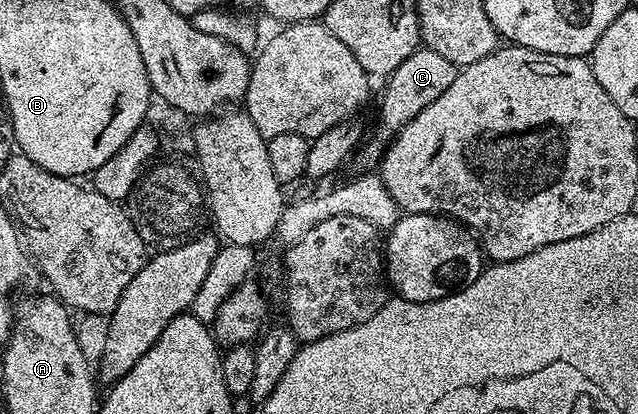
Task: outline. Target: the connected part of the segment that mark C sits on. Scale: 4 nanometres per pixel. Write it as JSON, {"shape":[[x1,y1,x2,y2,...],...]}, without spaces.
{"shape":[[419,47,414,53,407,55,407,59,403,59,403,63,399,63,399,67,395,67,395,71,389,74,384,82,385,90,381,93,381,129,389,134,375,134,370,139,369,146,360,150,362,159,380,162,390,144,390,135,395,135,404,125,411,123,411,119,415,119,415,115,419,115,423,107,431,107,431,103,435,103,435,99,439,99,439,95,443,95,443,91,447,91,451,83,455,83,457,72,459,66,451,63,451,59,443,59,443,55,438,55,436,51]]}

